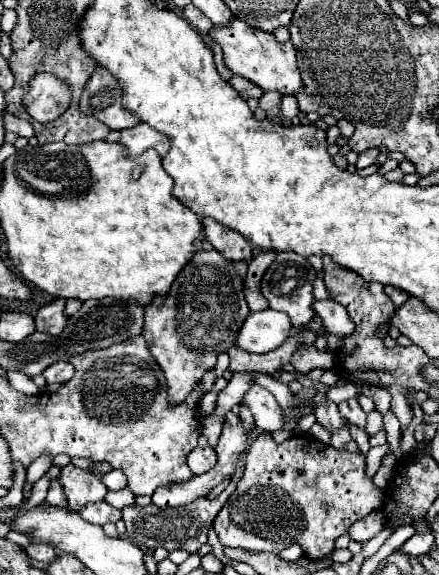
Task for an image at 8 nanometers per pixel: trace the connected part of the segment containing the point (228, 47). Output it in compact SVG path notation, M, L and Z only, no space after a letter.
M236 19L230 27L214 27L210 37L220 43L224 51L224 63L234 75L242 75L256 83L262 91L278 91L282 95L296 95L304 89L298 65L296 65L296 49L290 41L278 43L272 33L262 29L254 29L248 23Z

